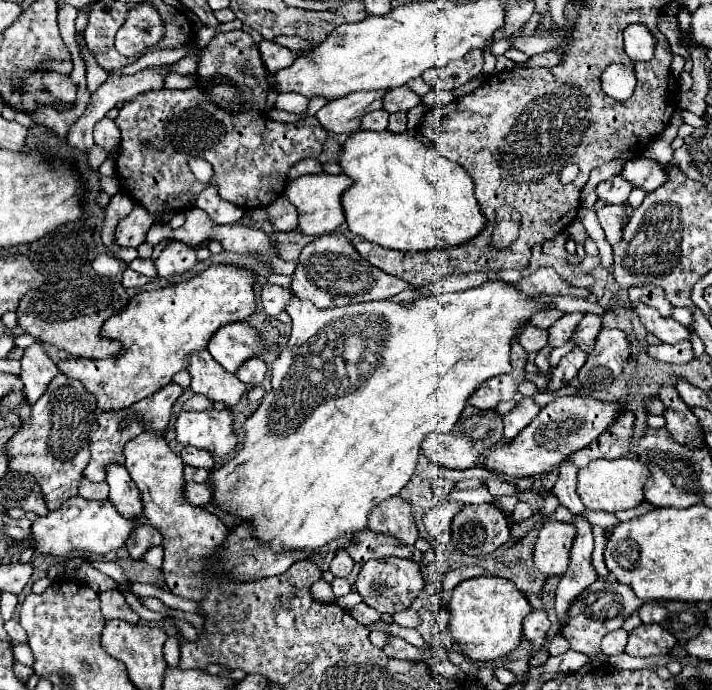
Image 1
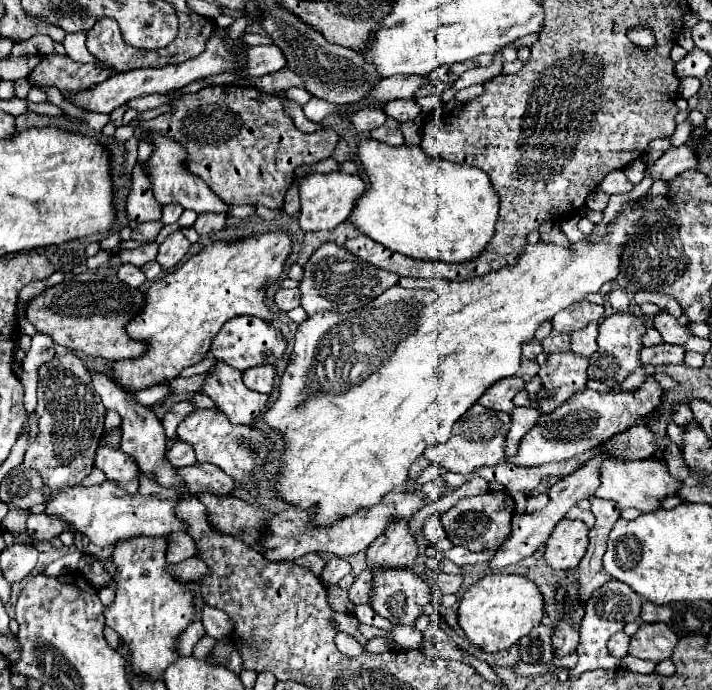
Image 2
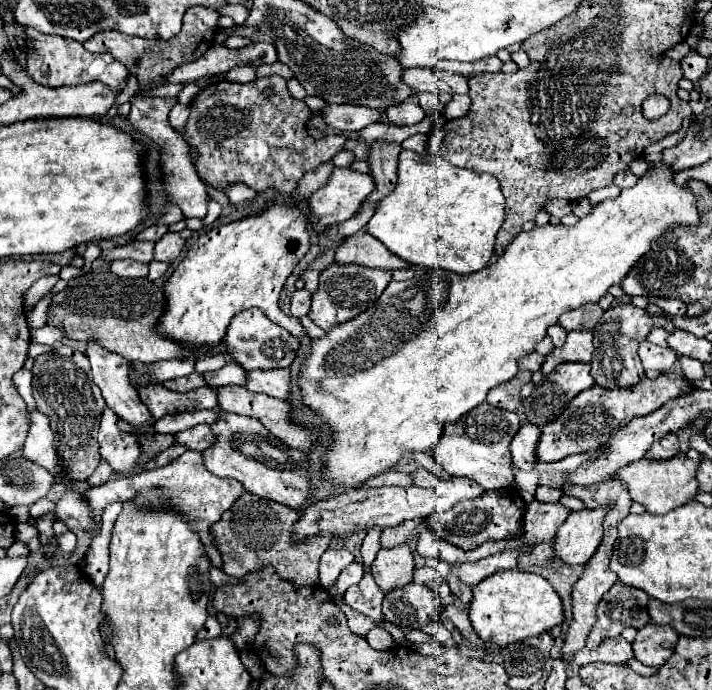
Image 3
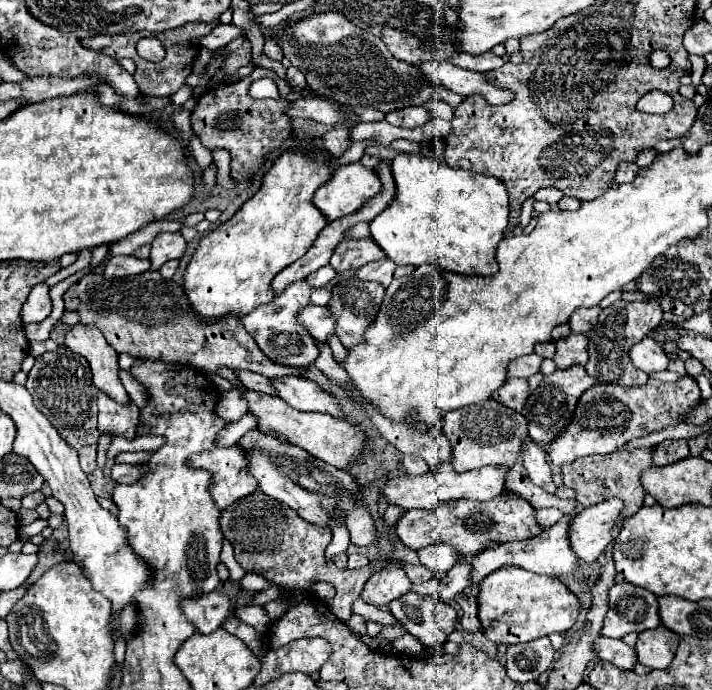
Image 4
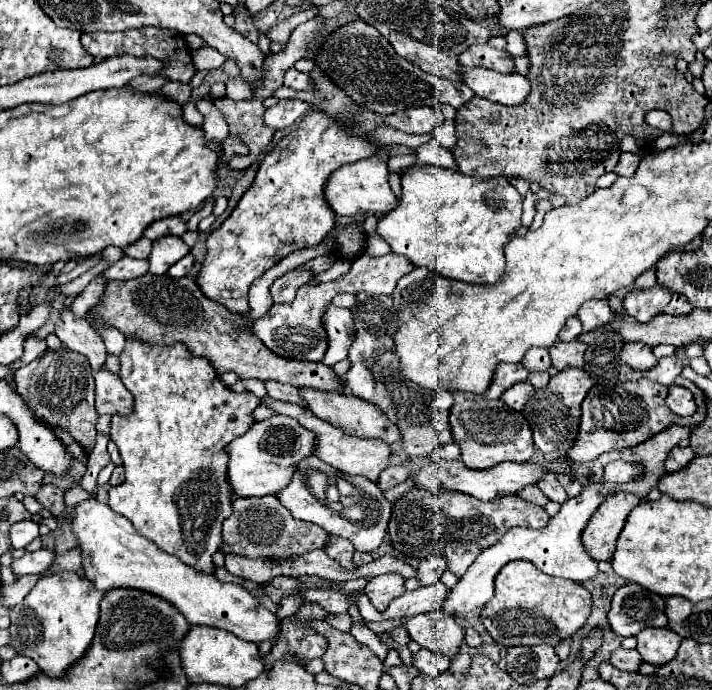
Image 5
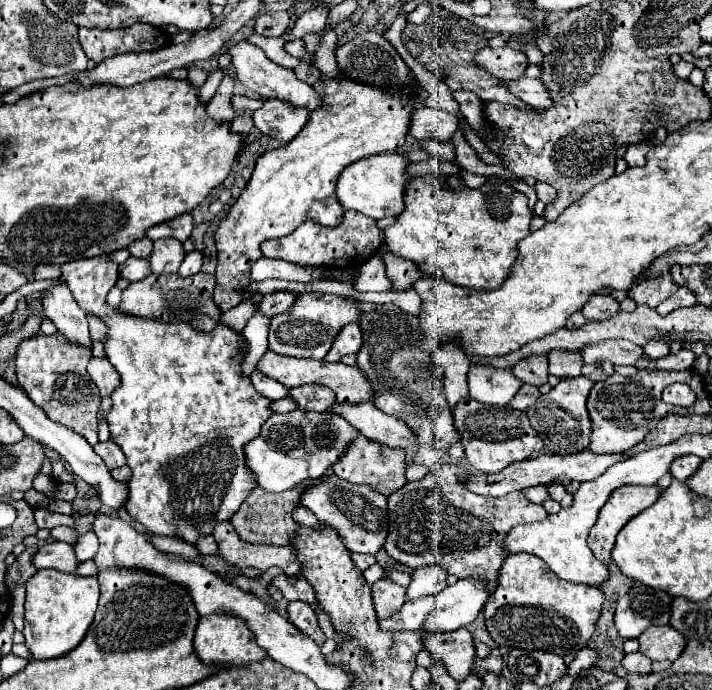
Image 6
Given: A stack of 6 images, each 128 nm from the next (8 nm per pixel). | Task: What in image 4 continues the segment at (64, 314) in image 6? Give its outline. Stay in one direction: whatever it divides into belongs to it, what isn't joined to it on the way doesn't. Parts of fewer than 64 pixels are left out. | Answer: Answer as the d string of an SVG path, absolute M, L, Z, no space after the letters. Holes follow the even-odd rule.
M76 324L70 332L66 332L66 346L88 360L92 380L98 390L104 390L104 394L118 400L118 404L130 404L130 396L118 378L118 354L96 326Z

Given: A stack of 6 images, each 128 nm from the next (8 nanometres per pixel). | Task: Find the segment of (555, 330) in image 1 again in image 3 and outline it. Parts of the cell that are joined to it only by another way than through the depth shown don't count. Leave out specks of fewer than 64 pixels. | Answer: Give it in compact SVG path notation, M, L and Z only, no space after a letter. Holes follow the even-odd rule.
M586 304L584 308L576 308L572 312L564 312L564 316L560 316L558 324L562 328L570 330L590 330L596 326L596 322L600 320L600 316L604 314L604 310L598 304Z

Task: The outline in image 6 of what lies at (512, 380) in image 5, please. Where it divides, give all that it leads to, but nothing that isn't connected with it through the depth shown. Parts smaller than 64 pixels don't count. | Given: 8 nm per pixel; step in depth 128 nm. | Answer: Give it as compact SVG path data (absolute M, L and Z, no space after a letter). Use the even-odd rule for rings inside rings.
M472 364L468 372L468 388L474 400L484 404L508 404L512 396L520 390L522 382L516 380L510 368L494 368L494 366L478 366Z

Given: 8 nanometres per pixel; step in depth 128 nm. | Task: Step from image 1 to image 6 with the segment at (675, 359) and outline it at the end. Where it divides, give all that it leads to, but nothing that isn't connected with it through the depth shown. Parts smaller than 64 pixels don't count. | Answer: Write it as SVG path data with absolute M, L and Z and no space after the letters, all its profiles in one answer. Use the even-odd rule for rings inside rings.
M604 340L594 346L582 348L584 362L600 362L600 360L610 360L614 364L636 364L644 356L642 346L636 346L628 340Z

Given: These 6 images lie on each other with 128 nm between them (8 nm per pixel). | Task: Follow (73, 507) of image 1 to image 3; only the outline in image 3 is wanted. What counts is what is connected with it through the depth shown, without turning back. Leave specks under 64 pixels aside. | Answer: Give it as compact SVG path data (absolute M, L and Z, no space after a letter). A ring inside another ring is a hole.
M186 450L168 466L156 470L144 470L118 480L108 480L102 486L84 490L84 500L88 500L92 516L102 516L104 508L110 502L126 502L126 500L134 500L136 506L142 510L176 510L180 512L180 516L184 516L184 520L188 520L188 524L192 524L192 530L196 530L204 546L214 546L210 534L212 524L220 520L222 512L230 508L242 492L244 488L240 482L232 478L214 476L204 468L200 452Z

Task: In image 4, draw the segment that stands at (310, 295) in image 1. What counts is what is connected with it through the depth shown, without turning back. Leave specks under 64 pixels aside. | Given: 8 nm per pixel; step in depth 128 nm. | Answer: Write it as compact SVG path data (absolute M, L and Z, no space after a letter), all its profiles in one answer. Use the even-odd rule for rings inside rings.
M342 280L342 284L332 288L332 298L328 302L328 310L332 312L332 318L336 320L336 336L342 340L346 348L352 348L360 344L364 330L368 324L372 324L376 312L380 310L384 298L384 286L376 282L366 282L366 280Z

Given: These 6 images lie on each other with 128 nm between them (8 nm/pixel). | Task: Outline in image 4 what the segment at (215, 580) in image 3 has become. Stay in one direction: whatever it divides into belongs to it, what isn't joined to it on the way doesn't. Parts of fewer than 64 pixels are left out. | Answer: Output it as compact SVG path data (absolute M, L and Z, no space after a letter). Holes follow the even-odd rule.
M246 573L240 581L240 587L241 589L253 592L260 592L271 587L279 588L278 585L268 582L266 579L262 578L262 576L254 573Z

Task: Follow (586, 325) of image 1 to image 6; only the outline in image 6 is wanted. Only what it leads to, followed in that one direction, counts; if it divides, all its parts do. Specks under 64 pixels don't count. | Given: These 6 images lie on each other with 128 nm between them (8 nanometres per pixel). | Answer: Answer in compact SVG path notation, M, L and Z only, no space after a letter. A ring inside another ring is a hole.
M556 352L548 354L550 360L550 374L564 378L564 376L580 376L580 368L584 364L580 352Z

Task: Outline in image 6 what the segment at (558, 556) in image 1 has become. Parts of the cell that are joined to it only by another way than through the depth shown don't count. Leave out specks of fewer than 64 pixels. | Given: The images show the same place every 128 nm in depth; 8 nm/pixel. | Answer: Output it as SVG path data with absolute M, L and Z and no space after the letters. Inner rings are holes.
M624 486L612 492L588 534L588 546L600 562L610 562L610 552L614 548L616 534L630 518L652 506L658 496L658 486Z

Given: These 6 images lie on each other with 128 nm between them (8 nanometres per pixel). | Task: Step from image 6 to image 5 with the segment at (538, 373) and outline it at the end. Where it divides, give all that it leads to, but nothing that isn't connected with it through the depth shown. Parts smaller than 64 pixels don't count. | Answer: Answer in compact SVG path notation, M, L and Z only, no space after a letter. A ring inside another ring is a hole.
M530 348L522 360L522 366L530 372L544 372L550 368L550 354L546 348Z

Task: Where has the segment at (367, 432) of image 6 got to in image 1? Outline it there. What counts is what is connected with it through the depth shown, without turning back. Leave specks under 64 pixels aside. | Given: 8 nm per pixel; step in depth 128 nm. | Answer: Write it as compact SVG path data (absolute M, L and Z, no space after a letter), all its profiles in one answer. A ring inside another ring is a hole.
M252 358L252 360L246 360L238 370L236 370L236 376L238 380L242 380L244 384L248 386L254 386L254 384L260 384L266 376L266 364L260 360L260 358Z

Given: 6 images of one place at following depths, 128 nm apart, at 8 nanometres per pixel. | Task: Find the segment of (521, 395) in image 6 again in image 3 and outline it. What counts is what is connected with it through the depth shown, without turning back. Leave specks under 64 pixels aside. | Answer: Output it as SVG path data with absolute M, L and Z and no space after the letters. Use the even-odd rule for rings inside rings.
M520 370L512 380L508 380L508 384L500 384L500 388L494 388L492 392L488 392L486 402L502 408L502 410L510 410L510 412L518 412L518 408L522 406L520 400L520 388L530 382L530 372L528 370Z

